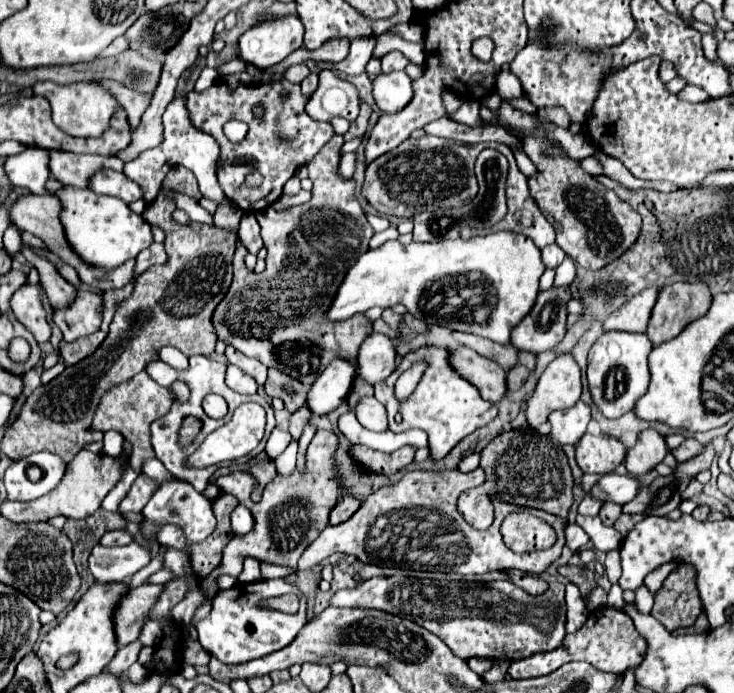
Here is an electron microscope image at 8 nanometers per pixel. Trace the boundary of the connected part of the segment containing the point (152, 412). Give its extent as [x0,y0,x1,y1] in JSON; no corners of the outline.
[93,372,175,466]

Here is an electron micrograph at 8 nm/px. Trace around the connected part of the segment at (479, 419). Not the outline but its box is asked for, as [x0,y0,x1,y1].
[375,346,497,460]

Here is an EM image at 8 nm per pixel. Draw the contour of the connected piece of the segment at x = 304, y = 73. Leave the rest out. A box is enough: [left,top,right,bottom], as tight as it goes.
[281,64,311,84]

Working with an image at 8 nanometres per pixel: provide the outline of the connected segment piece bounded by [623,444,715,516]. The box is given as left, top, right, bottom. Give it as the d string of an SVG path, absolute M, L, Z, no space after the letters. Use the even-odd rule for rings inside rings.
M705 444L701 454L695 458L677 464L671 476L657 476L649 486L641 488L641 492L623 506L625 514L651 514L665 516L675 510L681 502L681 494L687 484L703 470L709 470L715 458L713 444Z

